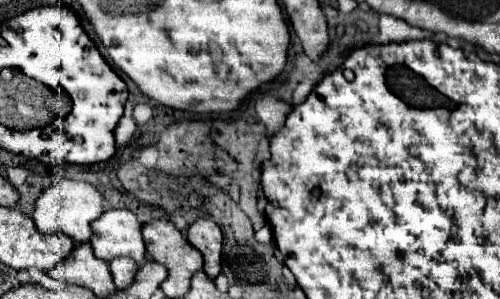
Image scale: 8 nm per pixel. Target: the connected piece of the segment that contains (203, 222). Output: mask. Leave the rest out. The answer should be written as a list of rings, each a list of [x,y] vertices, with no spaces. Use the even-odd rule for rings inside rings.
[[[196,219],[186,229],[186,239],[202,253],[204,271],[214,279],[220,273],[220,253],[222,253],[222,231],[212,219]]]

